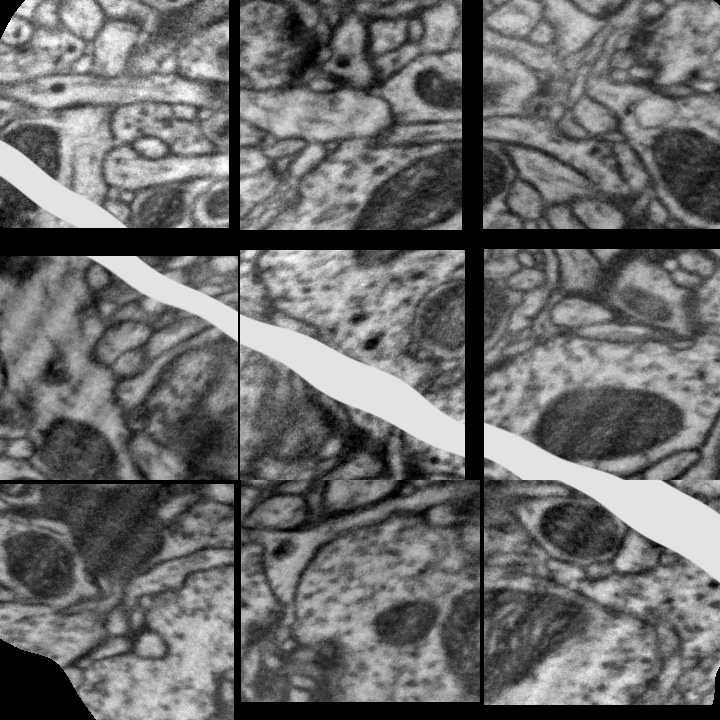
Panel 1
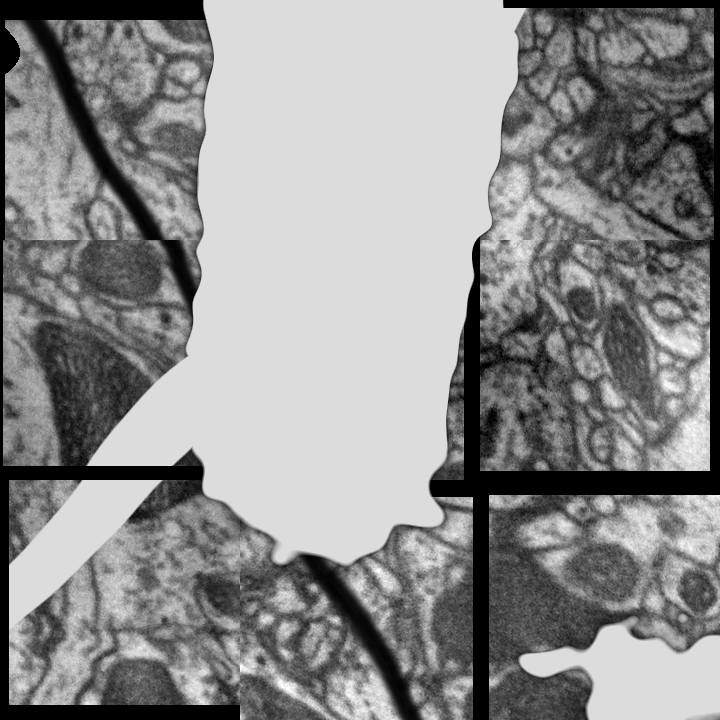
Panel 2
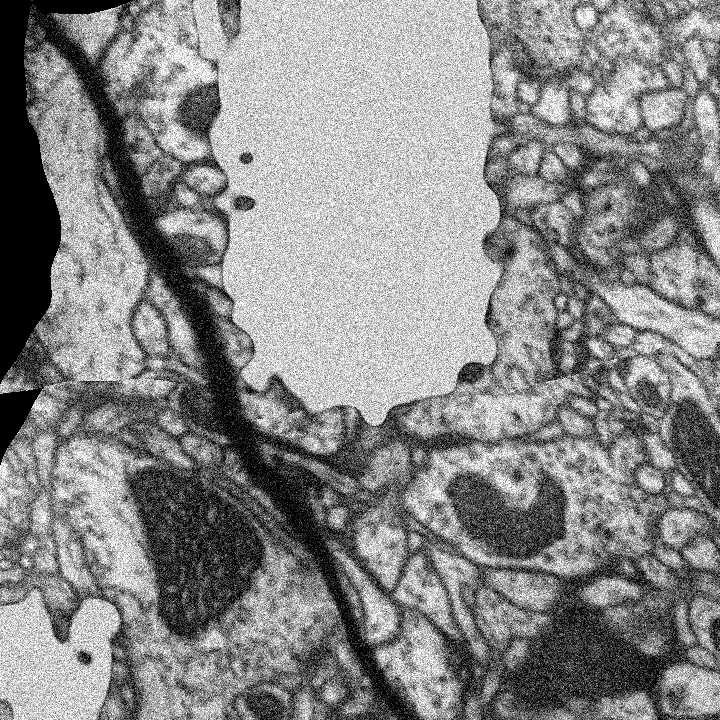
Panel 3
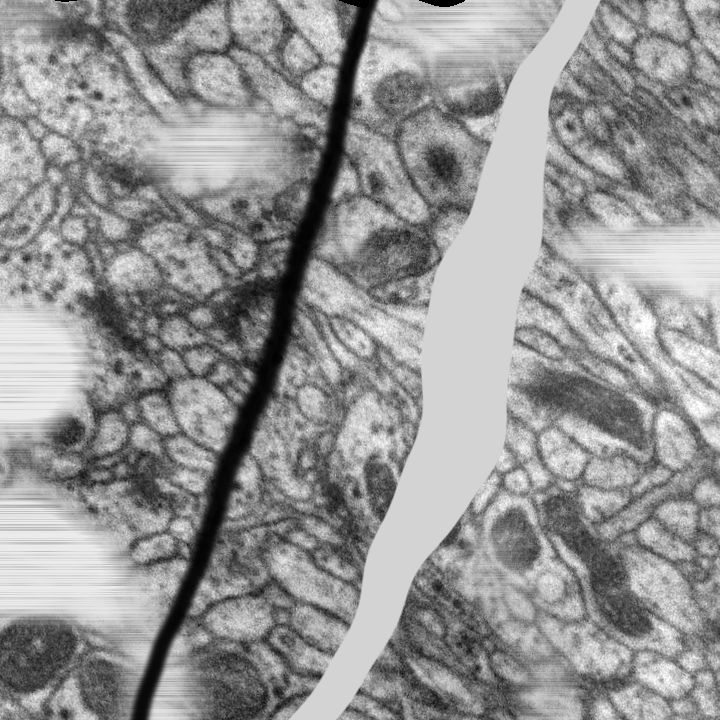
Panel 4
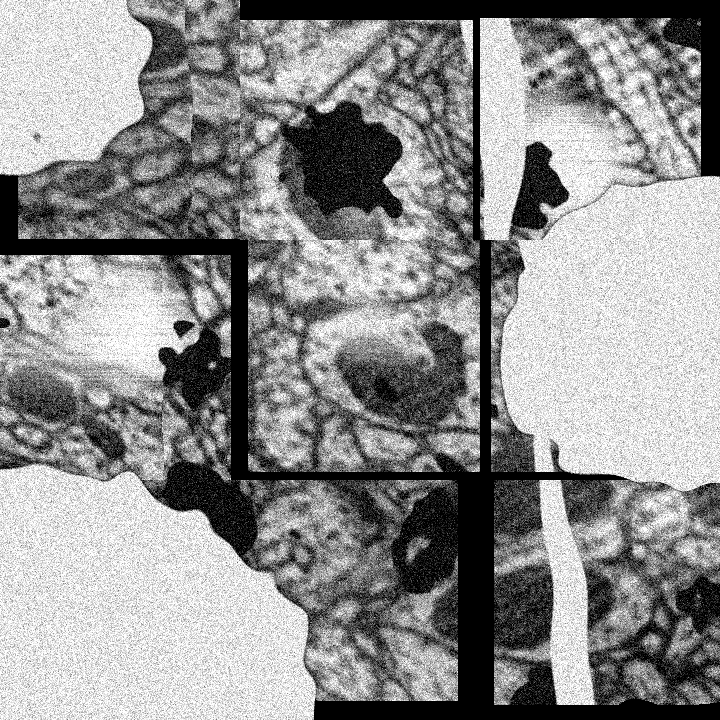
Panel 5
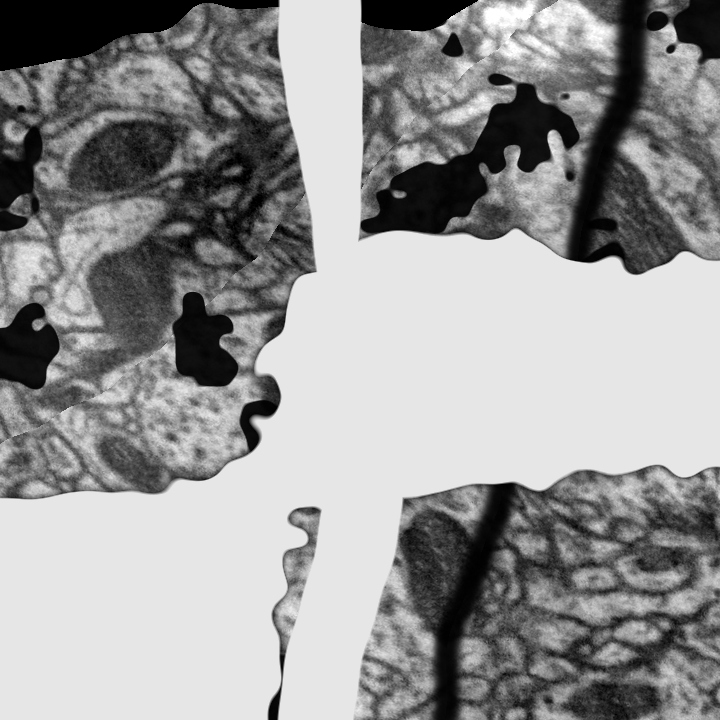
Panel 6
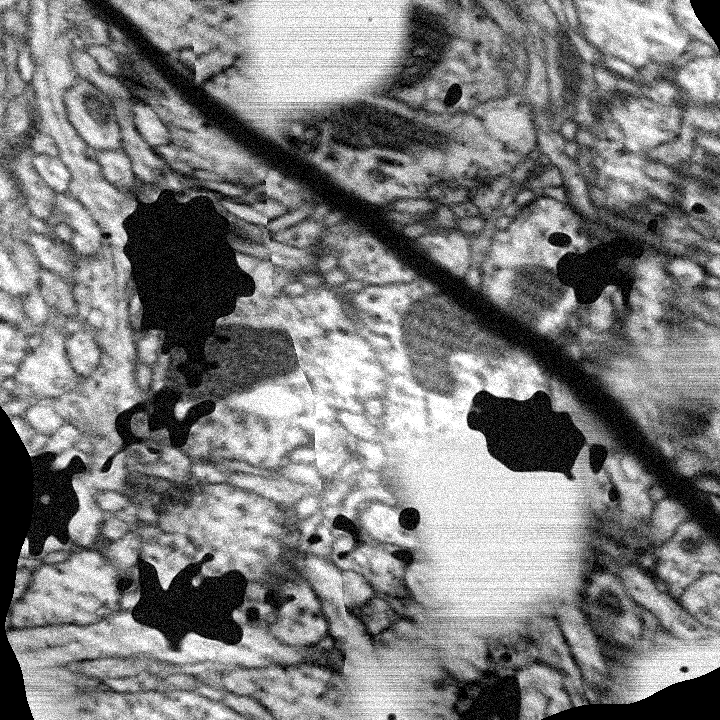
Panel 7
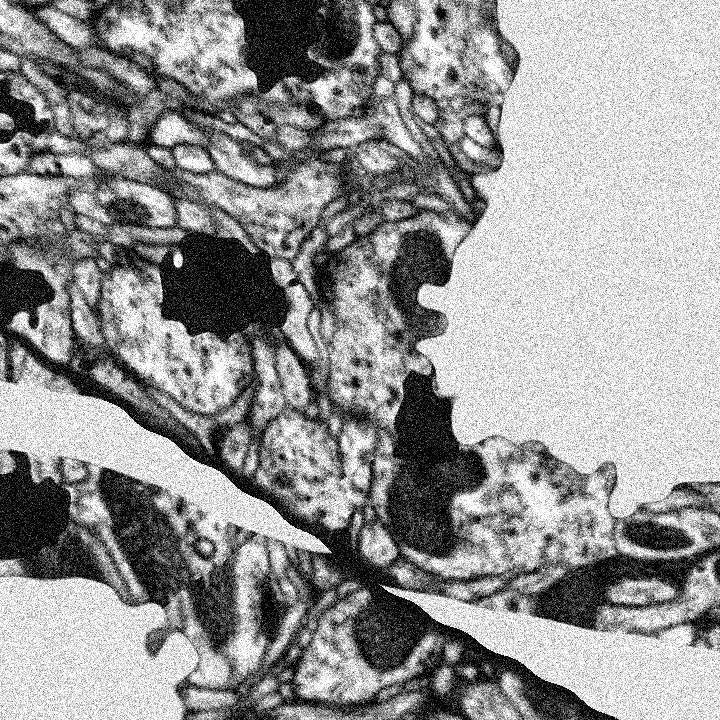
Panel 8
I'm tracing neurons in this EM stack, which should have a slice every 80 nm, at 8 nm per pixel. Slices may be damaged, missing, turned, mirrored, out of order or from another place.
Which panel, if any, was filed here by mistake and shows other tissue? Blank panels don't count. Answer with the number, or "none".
4

